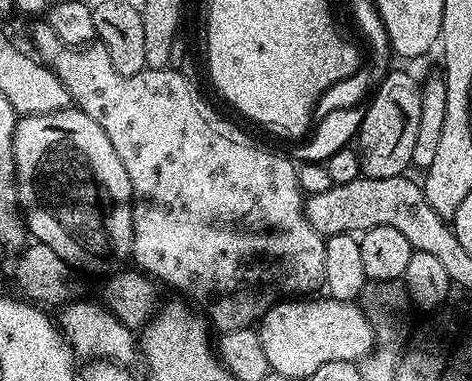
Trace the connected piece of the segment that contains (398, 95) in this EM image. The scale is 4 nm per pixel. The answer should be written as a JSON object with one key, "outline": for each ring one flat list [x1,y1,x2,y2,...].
{"outline":[[385,72,380,78,379,85,375,86,370,100,367,102,368,110,363,110,360,118,360,131,358,134,358,152,360,154,360,171,363,176,374,179,390,179,399,177,405,172,404,168,412,165,411,155,414,150,414,141,417,138,418,121,422,110,420,102,421,82,415,81,408,73]]}

